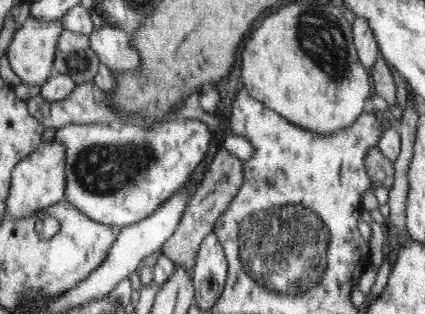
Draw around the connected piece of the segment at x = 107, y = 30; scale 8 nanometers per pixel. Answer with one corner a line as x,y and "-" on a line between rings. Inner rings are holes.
108,22
88,36
90,47
103,65
113,73
135,73
141,57
132,45
131,35

